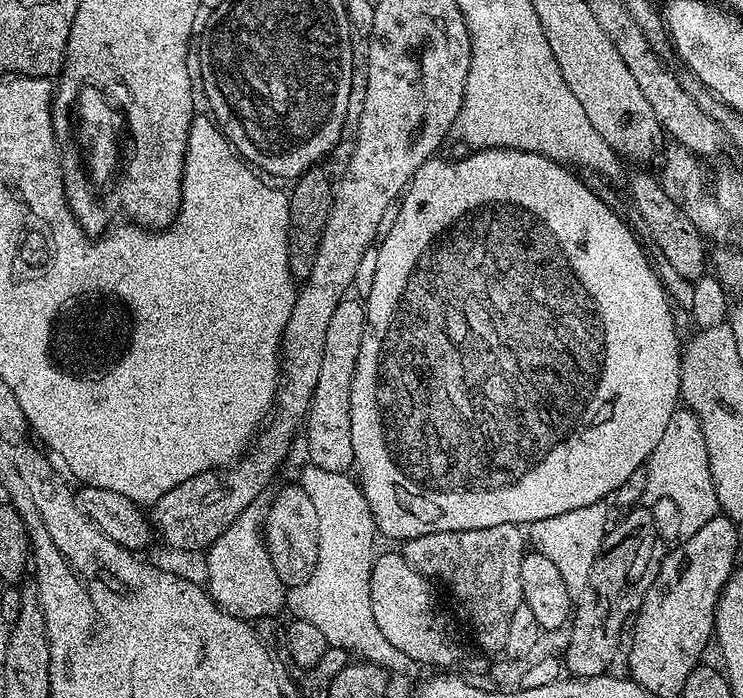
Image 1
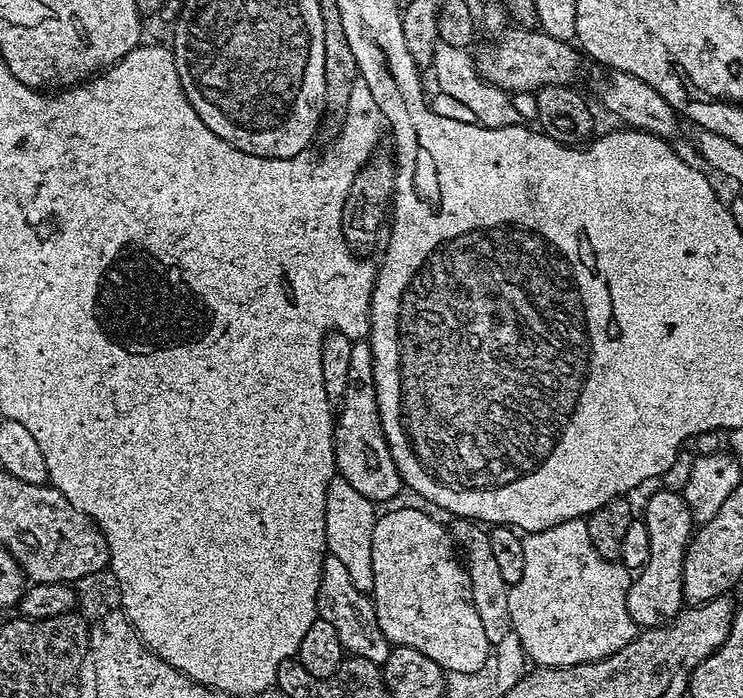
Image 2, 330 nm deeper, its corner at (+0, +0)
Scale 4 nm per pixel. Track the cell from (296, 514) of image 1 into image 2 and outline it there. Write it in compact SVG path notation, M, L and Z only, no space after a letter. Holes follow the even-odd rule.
M331 554L325 555L322 562L322 578L316 595L316 615L319 619L330 622L330 626L334 626L338 638L342 638L342 646L348 656L366 658L383 666L386 658L392 653L393 645L389 644L382 634L382 626L378 626L376 608L369 593L358 590L358 586L350 582L346 565Z

